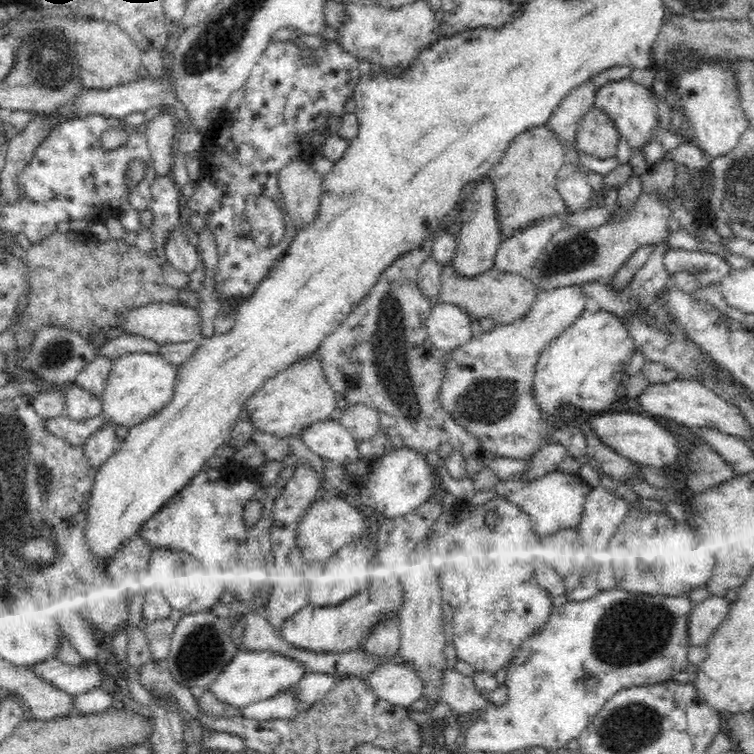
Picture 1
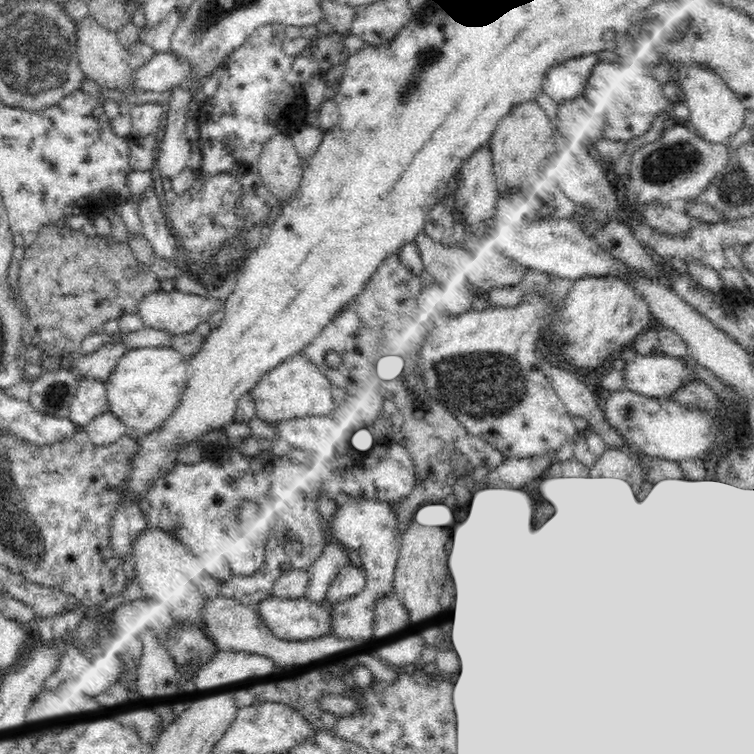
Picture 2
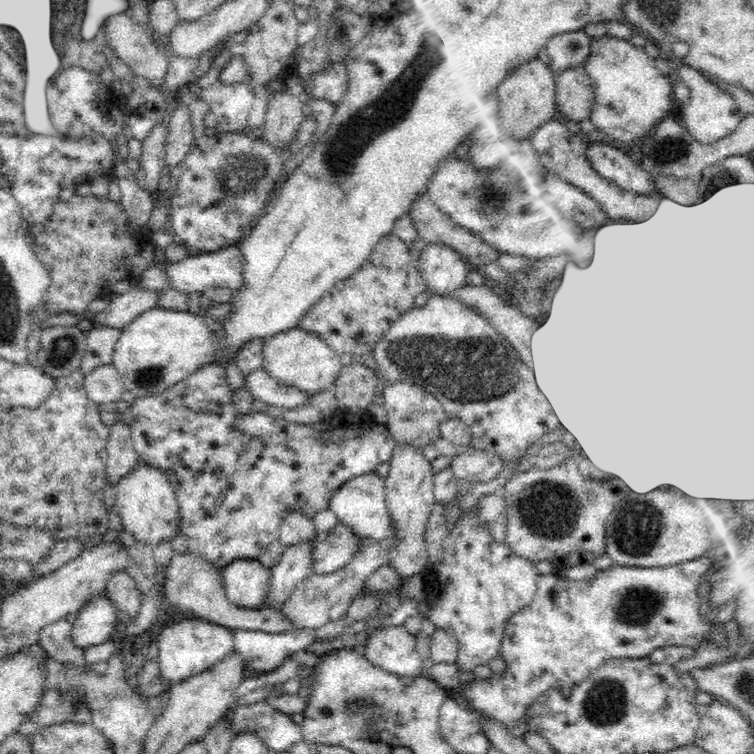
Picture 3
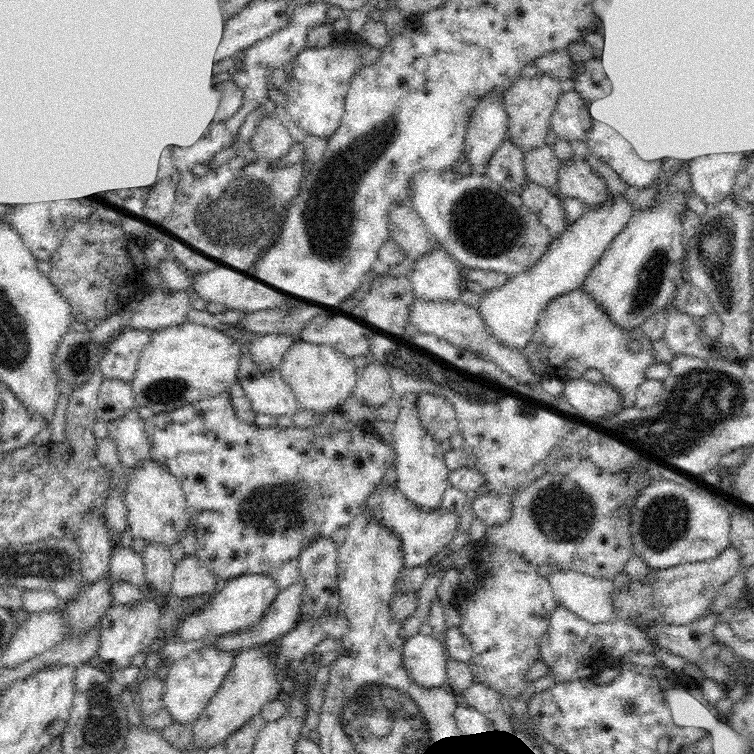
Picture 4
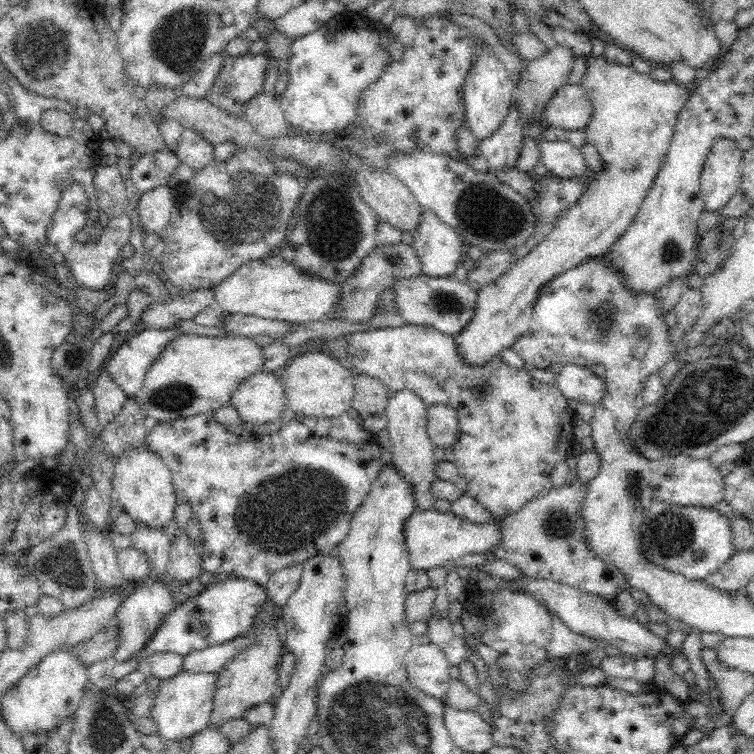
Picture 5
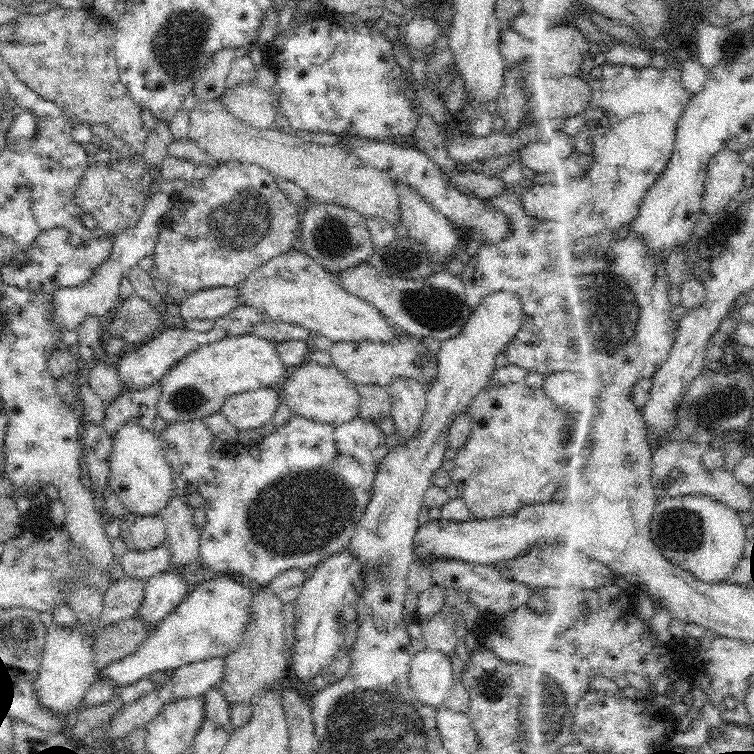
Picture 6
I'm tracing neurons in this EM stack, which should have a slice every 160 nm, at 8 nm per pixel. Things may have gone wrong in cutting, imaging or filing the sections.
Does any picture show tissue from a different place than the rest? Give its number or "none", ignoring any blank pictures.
none

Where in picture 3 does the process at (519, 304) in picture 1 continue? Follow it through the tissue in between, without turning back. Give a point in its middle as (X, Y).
(432, 224)

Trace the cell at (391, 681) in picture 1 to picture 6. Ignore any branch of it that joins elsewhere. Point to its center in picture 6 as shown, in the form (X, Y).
(432, 678)

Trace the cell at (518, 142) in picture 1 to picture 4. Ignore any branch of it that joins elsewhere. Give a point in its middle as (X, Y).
(530, 100)

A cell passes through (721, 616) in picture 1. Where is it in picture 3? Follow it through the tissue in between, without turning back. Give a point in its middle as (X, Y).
(728, 581)

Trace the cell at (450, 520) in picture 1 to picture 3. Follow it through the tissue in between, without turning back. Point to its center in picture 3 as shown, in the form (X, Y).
(476, 585)

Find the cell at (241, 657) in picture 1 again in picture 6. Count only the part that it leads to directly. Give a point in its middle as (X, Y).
(170, 734)

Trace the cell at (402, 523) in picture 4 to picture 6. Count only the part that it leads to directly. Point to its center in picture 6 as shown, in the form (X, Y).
(604, 301)

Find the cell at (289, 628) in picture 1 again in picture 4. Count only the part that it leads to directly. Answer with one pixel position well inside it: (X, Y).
(240, 603)

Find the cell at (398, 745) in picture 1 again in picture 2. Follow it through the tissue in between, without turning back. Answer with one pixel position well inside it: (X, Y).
(301, 692)

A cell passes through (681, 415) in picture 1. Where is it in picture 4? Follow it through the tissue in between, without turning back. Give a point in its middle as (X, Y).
(593, 400)

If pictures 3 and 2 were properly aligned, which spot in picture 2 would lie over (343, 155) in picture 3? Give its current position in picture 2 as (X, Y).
(337, 182)

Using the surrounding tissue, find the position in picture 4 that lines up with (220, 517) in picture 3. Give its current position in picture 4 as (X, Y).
(234, 533)

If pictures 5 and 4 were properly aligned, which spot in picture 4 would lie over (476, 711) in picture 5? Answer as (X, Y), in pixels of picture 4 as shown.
(479, 705)

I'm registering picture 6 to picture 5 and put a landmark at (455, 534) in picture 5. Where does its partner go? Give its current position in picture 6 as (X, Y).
(455, 540)

